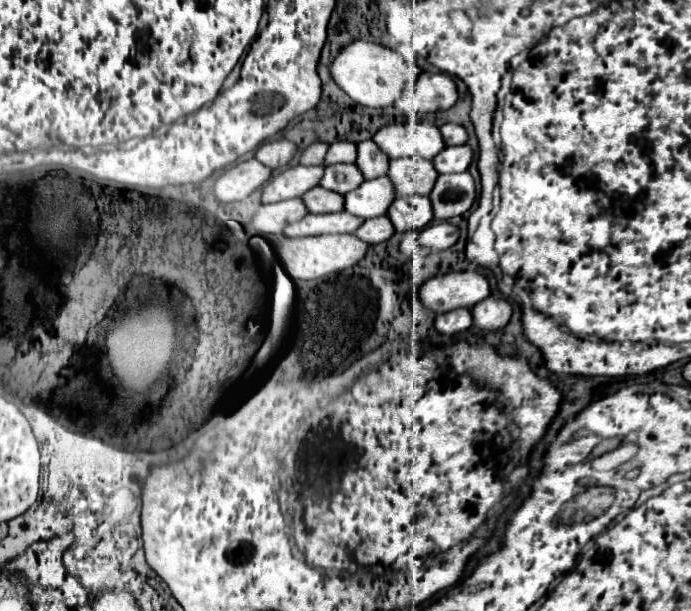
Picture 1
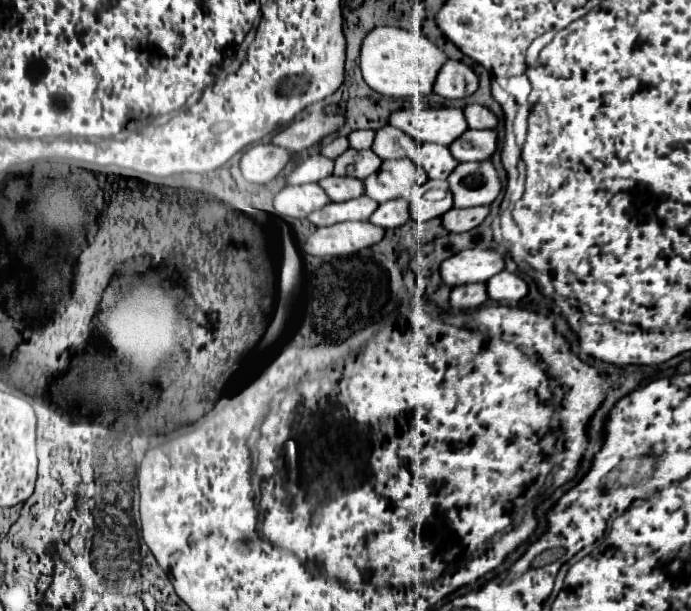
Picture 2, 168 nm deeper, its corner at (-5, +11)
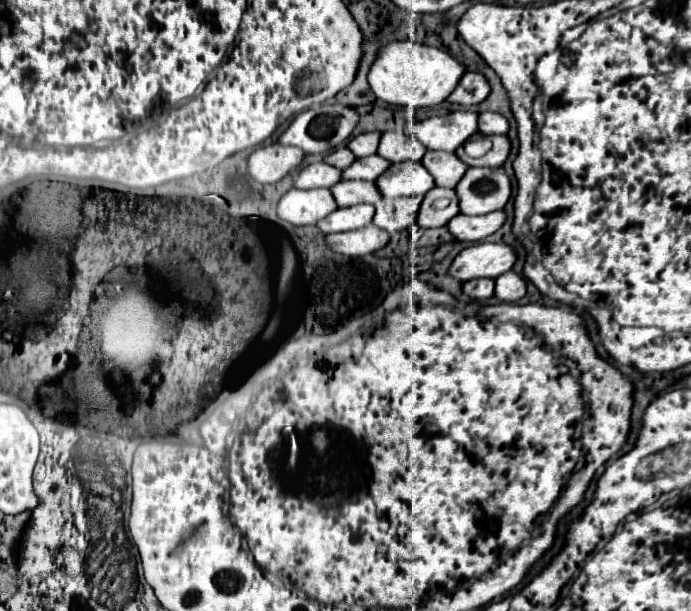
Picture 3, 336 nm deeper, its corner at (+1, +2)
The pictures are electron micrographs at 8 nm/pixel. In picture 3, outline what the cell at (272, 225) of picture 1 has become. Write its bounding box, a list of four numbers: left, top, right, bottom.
[278,188,338,226]

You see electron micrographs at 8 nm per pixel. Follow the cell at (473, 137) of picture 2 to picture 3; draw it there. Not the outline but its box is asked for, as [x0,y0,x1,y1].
[456,136,510,168]

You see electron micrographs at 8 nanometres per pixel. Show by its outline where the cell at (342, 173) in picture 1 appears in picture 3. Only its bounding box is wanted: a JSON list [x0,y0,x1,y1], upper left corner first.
[342,154,390,180]

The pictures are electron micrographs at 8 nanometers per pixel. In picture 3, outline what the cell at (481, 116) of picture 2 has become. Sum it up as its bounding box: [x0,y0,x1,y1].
[478,112,510,134]

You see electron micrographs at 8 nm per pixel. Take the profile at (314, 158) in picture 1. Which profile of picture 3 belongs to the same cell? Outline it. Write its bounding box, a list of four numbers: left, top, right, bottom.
[324,146,356,170]

